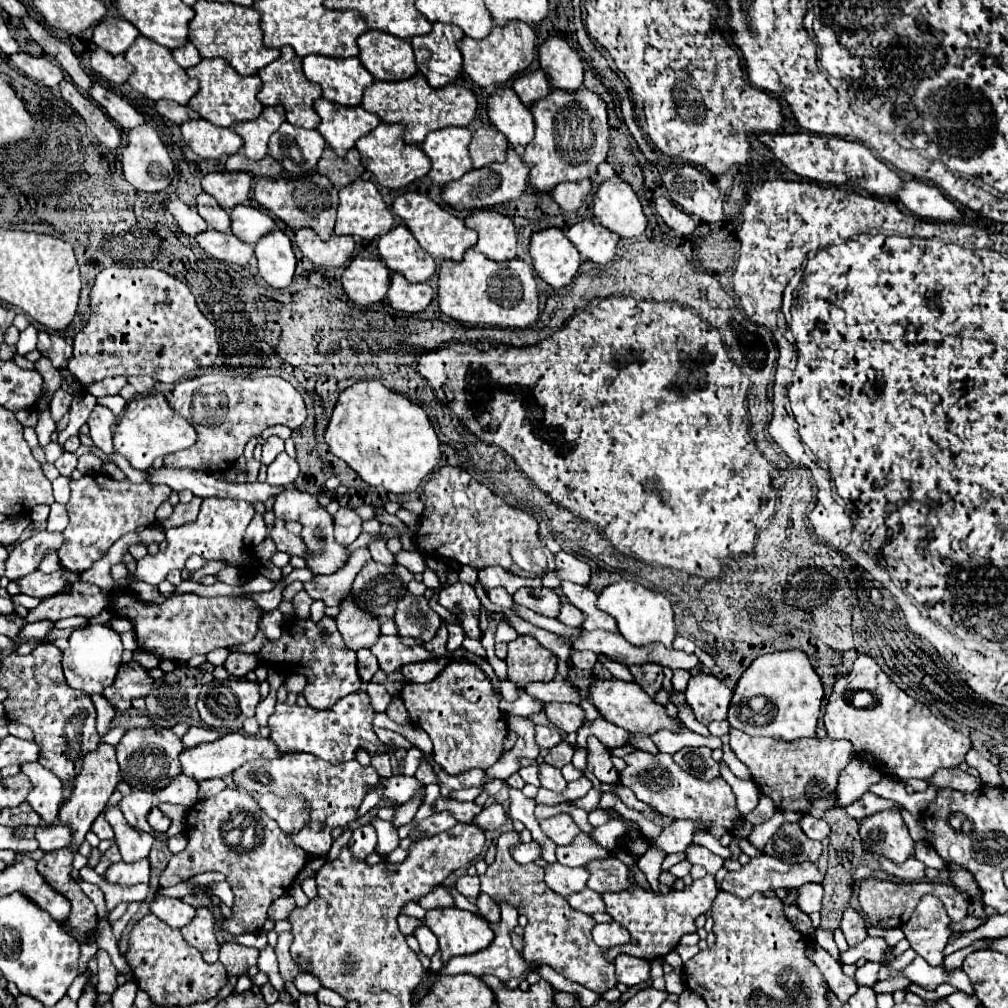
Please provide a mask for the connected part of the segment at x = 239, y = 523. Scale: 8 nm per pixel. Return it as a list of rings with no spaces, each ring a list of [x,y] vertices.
[[[220,497],[204,499],[198,521],[182,525],[182,527],[174,527],[174,531],[168,531],[166,533],[168,535],[166,549],[162,549],[158,555],[146,555],[144,559],[140,559],[134,571],[128,571],[128,575],[124,579],[114,581],[114,589],[128,587],[130,577],[158,585],[160,581],[166,579],[168,571],[182,567],[190,555],[200,555],[206,561],[226,561],[234,567],[242,567],[244,575],[252,575],[254,567],[248,563],[252,559],[252,555],[244,545],[244,531],[246,531],[248,523],[252,521],[252,517],[254,517],[254,507],[248,501],[220,499]]]

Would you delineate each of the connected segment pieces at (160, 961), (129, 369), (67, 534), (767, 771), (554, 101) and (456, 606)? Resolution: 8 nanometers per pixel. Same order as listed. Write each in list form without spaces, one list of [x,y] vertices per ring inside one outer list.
[[[150,913],[132,929],[126,959],[136,975],[138,987],[144,989],[152,1003],[160,1007],[186,1007],[192,1003],[204,1003],[216,997],[228,981],[222,963],[204,963],[202,955],[198,955],[198,949],[186,943],[180,929],[162,923],[156,915]]]
[[[108,267],[96,277],[90,293],[90,307],[92,317],[88,325],[76,333],[74,357],[68,361],[68,371],[82,383],[82,387],[114,375],[148,375],[160,383],[178,383],[186,379],[194,369],[210,367],[220,353],[214,325],[200,313],[188,285],[164,271],[152,267]]]
[[[102,473],[84,475],[78,481],[70,481],[70,501],[66,503],[66,511],[70,517],[68,527],[64,529],[64,543],[60,551],[62,567],[74,573],[82,573],[92,567],[98,559],[106,555],[106,551],[126,533],[136,531],[138,527],[150,527],[156,523],[156,509],[170,497],[170,487],[142,483],[136,485],[132,481],[114,481]]]
[[[732,731],[730,749],[740,761],[746,763],[758,789],[768,795],[780,811],[812,811],[818,815],[834,807],[834,787],[838,783],[838,771],[842,771],[842,767],[846,767],[846,763],[854,759],[850,743],[832,741],[828,737],[782,741],[772,737],[750,737],[742,731]]]
[[[586,87],[574,93],[552,89],[548,97],[530,107],[536,123],[536,137],[524,147],[522,159],[532,163],[526,185],[536,193],[550,193],[558,183],[592,177],[608,153],[606,103]]]
[[[454,583],[440,591],[440,605],[460,619],[466,637],[482,639],[480,629],[480,599],[470,583]]]

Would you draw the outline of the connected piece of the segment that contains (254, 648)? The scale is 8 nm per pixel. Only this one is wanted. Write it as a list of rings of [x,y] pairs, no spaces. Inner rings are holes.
[[[258,627],[258,633],[256,633],[256,637],[252,641],[248,641],[244,645],[234,645],[234,647],[230,647],[230,651],[238,651],[238,653],[258,653],[264,647],[264,643],[266,643],[266,635]]]

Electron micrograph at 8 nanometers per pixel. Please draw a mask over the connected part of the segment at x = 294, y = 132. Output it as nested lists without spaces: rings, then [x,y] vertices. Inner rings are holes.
[[[284,123],[270,137],[270,155],[294,177],[314,173],[324,147],[326,141],[316,129],[292,127],[290,123]]]

